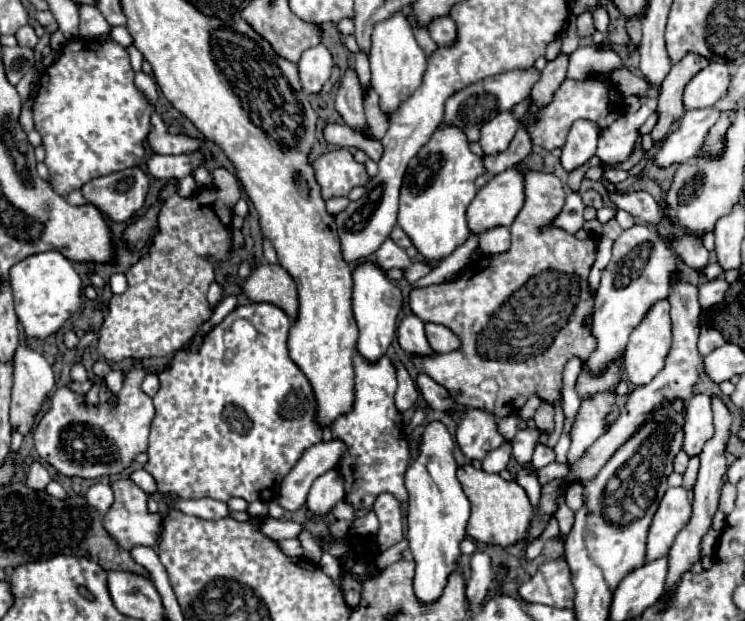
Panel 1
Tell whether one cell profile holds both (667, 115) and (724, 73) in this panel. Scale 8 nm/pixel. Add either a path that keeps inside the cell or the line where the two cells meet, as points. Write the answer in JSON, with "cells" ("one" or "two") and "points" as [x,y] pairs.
{"cells":"two","points":[[686,110],[682,101],[685,86],[710,61]]}

